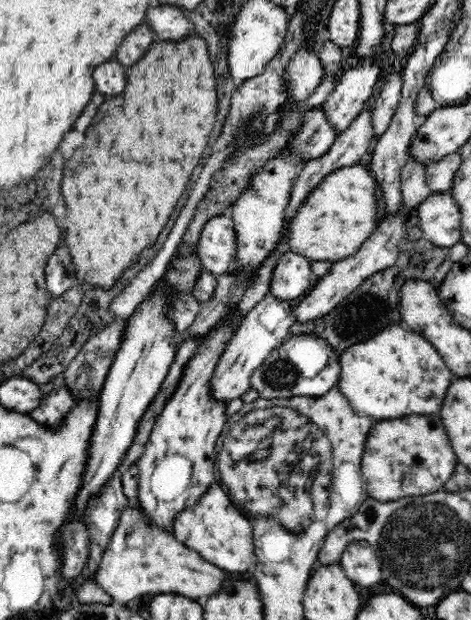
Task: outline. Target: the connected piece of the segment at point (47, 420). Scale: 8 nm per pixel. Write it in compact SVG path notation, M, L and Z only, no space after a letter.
M62 376L55 378L49 387L47 396L43 396L41 404L28 414L40 425L55 428L73 410L76 400L63 382Z

